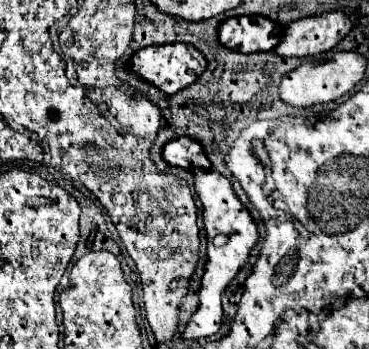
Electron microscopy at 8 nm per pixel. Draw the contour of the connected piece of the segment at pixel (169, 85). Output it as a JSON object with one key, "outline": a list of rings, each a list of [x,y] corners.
{"outline":[[[173,43],[173,45],[155,45],[155,47],[145,47],[139,53],[133,55],[131,67],[137,75],[141,75],[145,81],[157,85],[163,93],[175,95],[177,91],[185,89],[187,85],[195,83],[197,77],[207,69],[207,59],[205,55],[187,43]]]}

